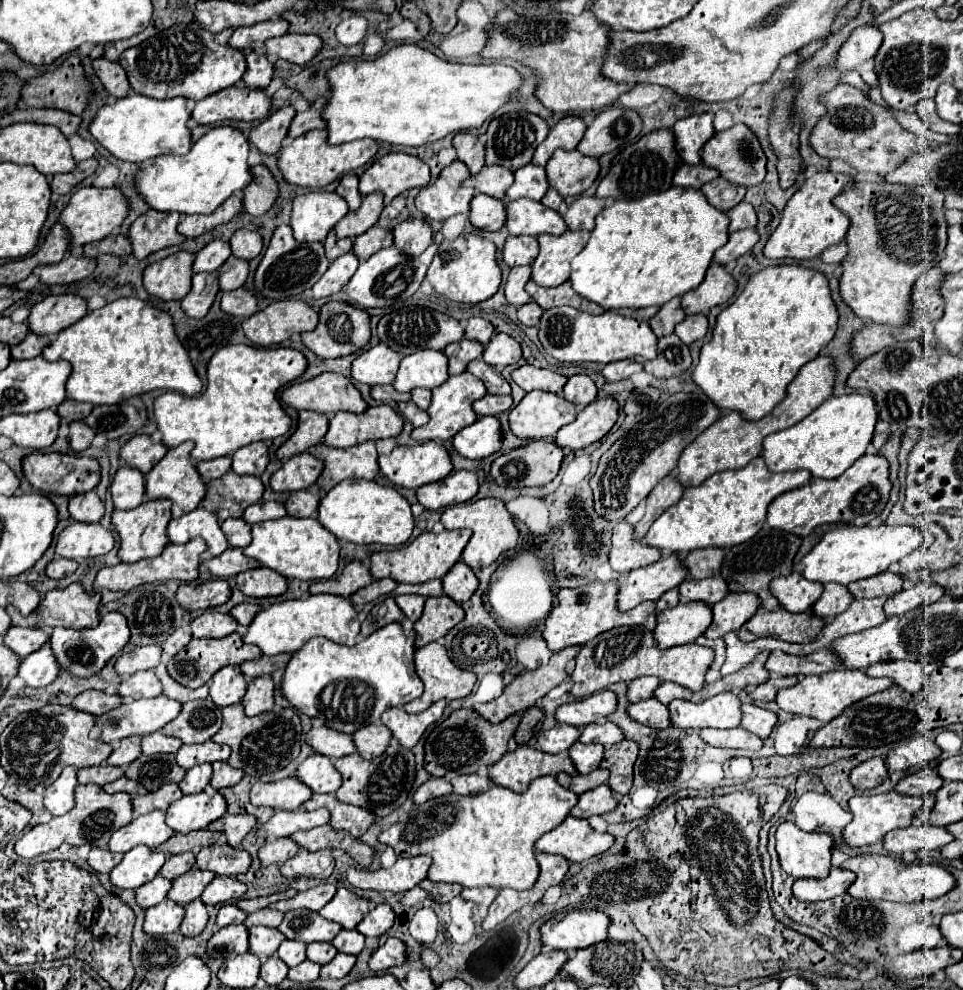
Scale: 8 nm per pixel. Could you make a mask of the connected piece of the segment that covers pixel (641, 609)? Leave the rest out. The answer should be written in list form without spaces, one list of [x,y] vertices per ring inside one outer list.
[[[591,581],[589,585],[583,585],[577,589],[561,589],[557,593],[559,603],[551,611],[551,615],[547,617],[545,629],[543,629],[543,639],[547,641],[547,647],[555,653],[555,651],[561,651],[565,647],[583,645],[583,643],[591,641],[593,637],[597,637],[599,633],[609,631],[613,627],[641,625],[641,627],[653,631],[653,627],[655,627],[655,603],[647,601],[647,603],[641,603],[627,613],[619,613],[615,609],[615,585],[617,585],[615,581],[611,581],[611,583]]]

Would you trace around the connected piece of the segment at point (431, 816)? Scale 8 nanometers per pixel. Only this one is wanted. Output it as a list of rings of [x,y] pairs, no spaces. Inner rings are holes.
[[[539,777],[529,783],[529,787],[523,793],[515,793],[503,787],[491,787],[485,793],[479,795],[467,795],[459,797],[455,793],[431,799],[423,805],[419,805],[407,821],[401,817],[397,823],[393,823],[387,831],[379,835],[379,843],[389,845],[395,849],[397,857],[415,857],[415,855],[429,855],[433,859],[427,879],[433,883],[457,883],[461,887],[493,887],[503,889],[511,887],[517,891],[531,889],[531,885],[539,877],[539,865],[535,861],[535,841],[555,829],[563,819],[569,815],[573,805],[577,803],[577,795],[569,789],[563,789],[557,785],[555,777]]]

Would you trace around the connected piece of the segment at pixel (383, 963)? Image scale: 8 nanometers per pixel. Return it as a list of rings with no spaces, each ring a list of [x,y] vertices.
[[[389,937],[385,941],[385,945],[377,947],[369,959],[369,969],[371,971],[387,971],[395,965],[401,965],[407,957],[407,949],[403,945],[403,941]]]

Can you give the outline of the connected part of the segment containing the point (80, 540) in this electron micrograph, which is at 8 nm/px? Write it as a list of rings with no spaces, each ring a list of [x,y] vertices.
[[[73,523],[57,539],[55,555],[65,559],[87,559],[99,557],[113,549],[115,539],[111,531],[99,523]]]

